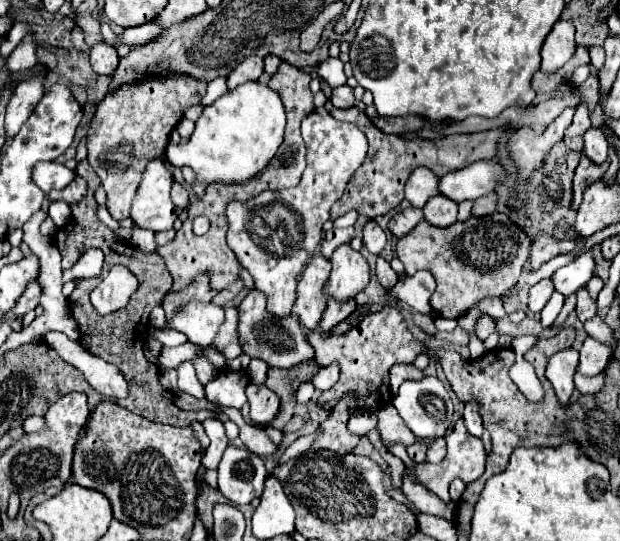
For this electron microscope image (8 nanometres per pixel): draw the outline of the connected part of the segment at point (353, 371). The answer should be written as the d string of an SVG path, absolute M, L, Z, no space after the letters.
M383 306L381 312L375 312L375 314L369 314L365 316L359 326L353 326L347 334L343 336L329 336L327 332L311 332L309 336L309 342L315 350L315 360L321 368L325 366L331 366L333 362L339 364L339 372L341 372L341 380L327 392L321 392L319 400L317 400L317 406L323 408L323 410L333 410L339 400L345 396L345 394L353 394L355 396L355 404L359 410L377 410L377 408L383 408L389 404L391 400L391 394L389 394L389 388L387 388L387 380L389 380L389 370L393 364L413 364L413 360L425 352L425 346L421 340L413 338L413 334L409 332L401 312L393 306Z

